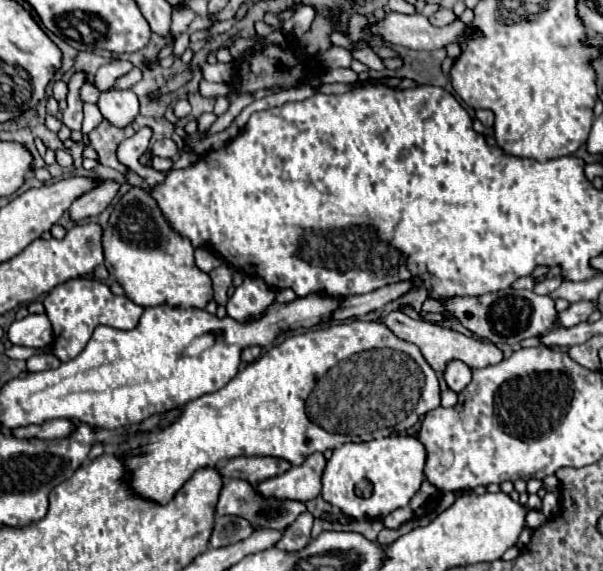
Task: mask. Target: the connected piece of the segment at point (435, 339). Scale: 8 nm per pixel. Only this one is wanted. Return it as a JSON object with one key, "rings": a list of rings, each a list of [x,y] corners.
{"rings":[[[391,311],[391,313],[385,317],[383,323],[385,323],[387,329],[389,329],[391,333],[395,333],[399,339],[417,345],[417,347],[421,349],[423,357],[427,359],[427,363],[429,363],[437,373],[443,371],[443,365],[445,365],[447,361],[451,361],[451,357],[465,361],[471,369],[495,365],[495,363],[499,363],[499,361],[503,359],[503,353],[501,353],[499,347],[493,345],[493,343],[475,339],[475,337],[467,337],[467,335],[463,335],[463,333],[457,333],[457,331],[453,331],[453,329],[441,327],[441,325],[437,325],[437,323],[429,323],[429,321],[423,321],[423,319],[415,321],[415,319],[407,317],[407,315],[401,313],[401,311]]]}

